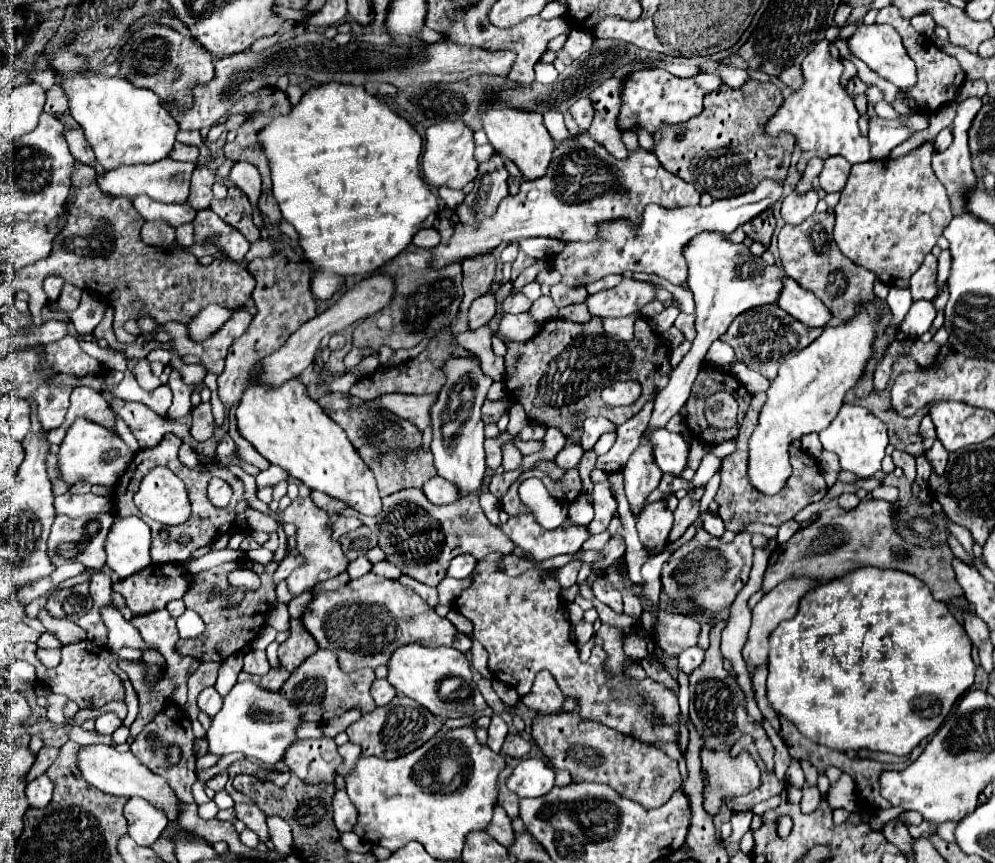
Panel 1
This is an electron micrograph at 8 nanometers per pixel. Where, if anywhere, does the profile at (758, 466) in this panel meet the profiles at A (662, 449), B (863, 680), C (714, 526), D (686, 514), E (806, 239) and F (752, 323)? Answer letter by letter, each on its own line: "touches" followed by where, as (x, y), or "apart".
A: apart
B: apart
C: apart
D: apart
E: touches (857, 304)
F: touches (796, 351)

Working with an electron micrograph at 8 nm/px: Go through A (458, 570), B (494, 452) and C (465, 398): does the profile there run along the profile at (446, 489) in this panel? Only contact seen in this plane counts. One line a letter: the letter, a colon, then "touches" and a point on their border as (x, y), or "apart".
A: apart
B: apart
C: touches (452, 482)

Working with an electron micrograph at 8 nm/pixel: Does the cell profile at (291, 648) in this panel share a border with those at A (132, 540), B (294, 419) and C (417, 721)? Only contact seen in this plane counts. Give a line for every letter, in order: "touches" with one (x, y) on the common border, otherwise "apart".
A: apart
B: apart
C: apart

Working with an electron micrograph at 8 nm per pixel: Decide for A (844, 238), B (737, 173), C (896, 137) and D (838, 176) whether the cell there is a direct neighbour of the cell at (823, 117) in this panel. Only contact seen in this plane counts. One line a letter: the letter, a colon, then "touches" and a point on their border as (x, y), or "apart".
A: touches (861, 162)
B: touches (779, 134)
C: touches (870, 146)
D: touches (839, 155)

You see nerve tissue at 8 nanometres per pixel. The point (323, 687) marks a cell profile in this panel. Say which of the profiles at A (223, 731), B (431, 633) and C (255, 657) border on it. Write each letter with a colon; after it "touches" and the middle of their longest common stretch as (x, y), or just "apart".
A: touches (292, 704)
B: touches (339, 664)
C: apart

